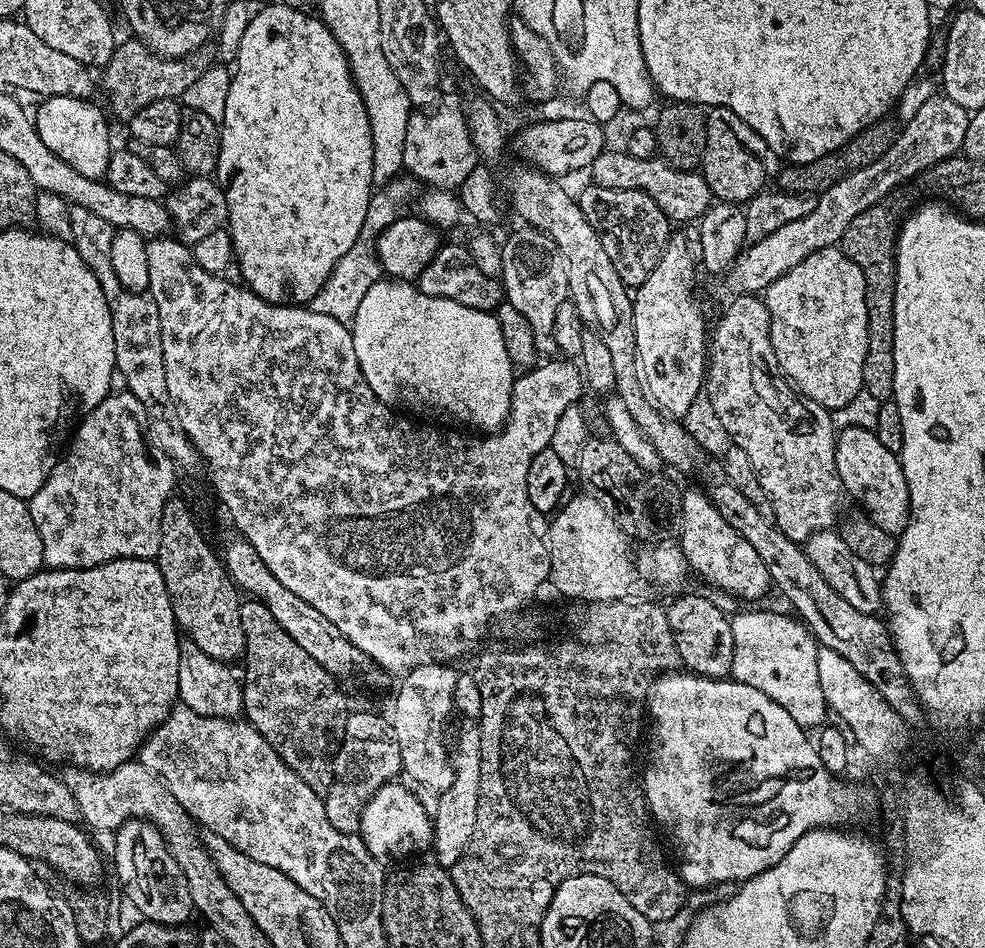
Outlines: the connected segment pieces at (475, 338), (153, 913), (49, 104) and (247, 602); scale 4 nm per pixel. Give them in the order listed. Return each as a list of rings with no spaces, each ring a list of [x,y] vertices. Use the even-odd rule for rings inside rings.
[[[383,278],[366,290],[350,327],[358,366],[370,390],[374,390],[383,404],[425,408],[428,412],[437,408],[440,412],[449,412],[458,423],[469,424],[472,427],[469,429],[480,434],[495,433],[508,420],[514,365],[507,353],[500,323],[491,311],[422,294],[415,283],[406,280]]]
[[[137,818],[127,820],[122,827],[115,829],[115,836],[116,876],[125,894],[132,899],[133,906],[141,912],[141,917],[159,924],[187,925],[188,919],[194,916],[190,886],[160,829],[150,820]]]
[[[52,96],[35,109],[34,123],[38,138],[42,138],[46,147],[54,150],[54,154],[58,154],[58,158],[62,158],[66,166],[74,166],[74,170],[78,170],[78,174],[86,174],[86,178],[104,180],[114,144],[108,141],[109,117],[105,109],[100,109],[92,102],[91,99],[78,96]]]
[[[241,599],[240,617],[244,635],[243,715],[277,751],[282,762],[302,778],[306,786],[323,794],[330,788],[332,762],[337,748],[343,742],[344,727],[350,713],[348,700],[344,697],[343,690],[336,685],[339,684],[337,677],[314,662],[314,658],[310,658],[310,654],[306,654],[306,650],[302,650],[302,646],[298,646],[298,642],[294,642],[294,638],[290,638],[290,634],[286,634],[286,630],[282,630],[278,622],[274,622],[274,614],[270,614],[262,600]]]

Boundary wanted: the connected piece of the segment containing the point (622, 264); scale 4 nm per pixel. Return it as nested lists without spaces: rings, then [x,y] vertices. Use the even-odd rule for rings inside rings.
[[[589,183],[588,188],[578,192],[580,209],[586,214],[586,222],[594,226],[598,242],[606,250],[618,278],[624,284],[637,280],[640,284],[650,278],[654,266],[658,266],[660,255],[668,244],[670,221],[666,214],[645,192],[638,190],[606,190],[606,186]]]

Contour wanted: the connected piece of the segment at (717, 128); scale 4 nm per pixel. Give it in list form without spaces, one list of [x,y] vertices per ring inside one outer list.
[[[709,107],[706,112],[706,150],[699,171],[706,178],[713,197],[725,204],[747,205],[765,187],[770,153],[766,142],[734,110]]]

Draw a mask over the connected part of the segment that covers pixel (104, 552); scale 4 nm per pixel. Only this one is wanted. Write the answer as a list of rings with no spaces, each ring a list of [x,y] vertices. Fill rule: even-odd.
[[[127,390],[113,391],[75,425],[71,440],[68,453],[57,459],[38,494],[27,501],[42,534],[45,565],[93,568],[112,560],[155,558],[162,508],[174,494],[178,469],[150,438],[142,402]]]

